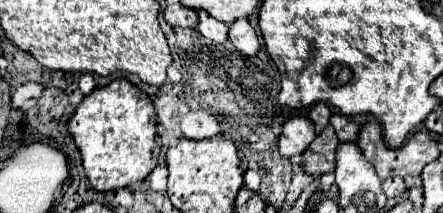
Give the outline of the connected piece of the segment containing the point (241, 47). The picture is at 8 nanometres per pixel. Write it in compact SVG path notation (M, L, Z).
M238 19L236 23L232 23L228 35L230 35L232 45L238 51L242 51L244 55L256 55L260 51L260 47L262 47L260 37L256 35L256 31L248 23L248 19Z

